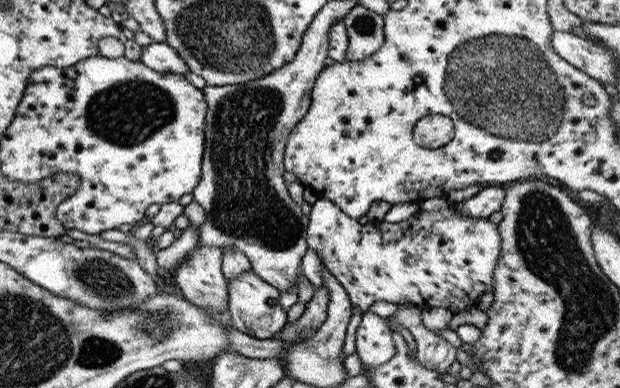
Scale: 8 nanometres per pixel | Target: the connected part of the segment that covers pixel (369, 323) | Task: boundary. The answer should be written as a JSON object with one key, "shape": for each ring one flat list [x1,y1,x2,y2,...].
{"shape":[[369,310,362,313,355,330,354,354,364,368,380,366,388,361,396,350,392,343,391,330,383,318]]}

